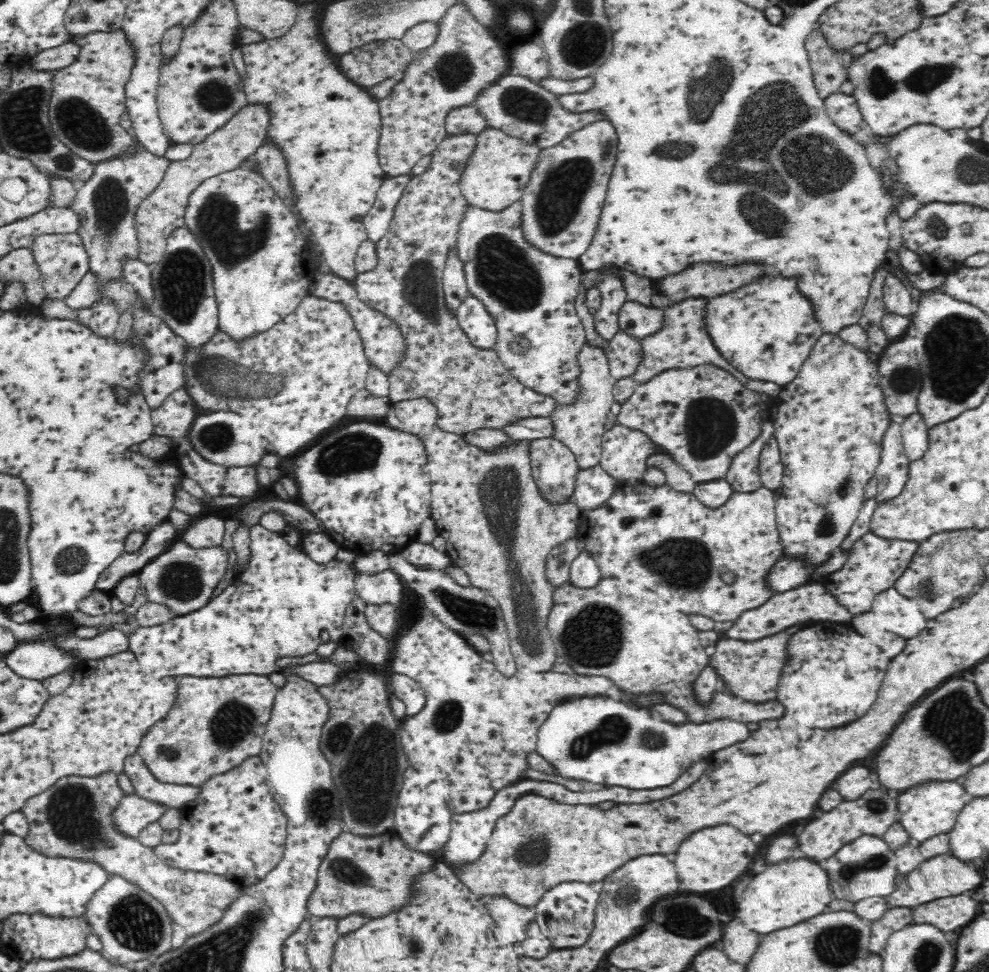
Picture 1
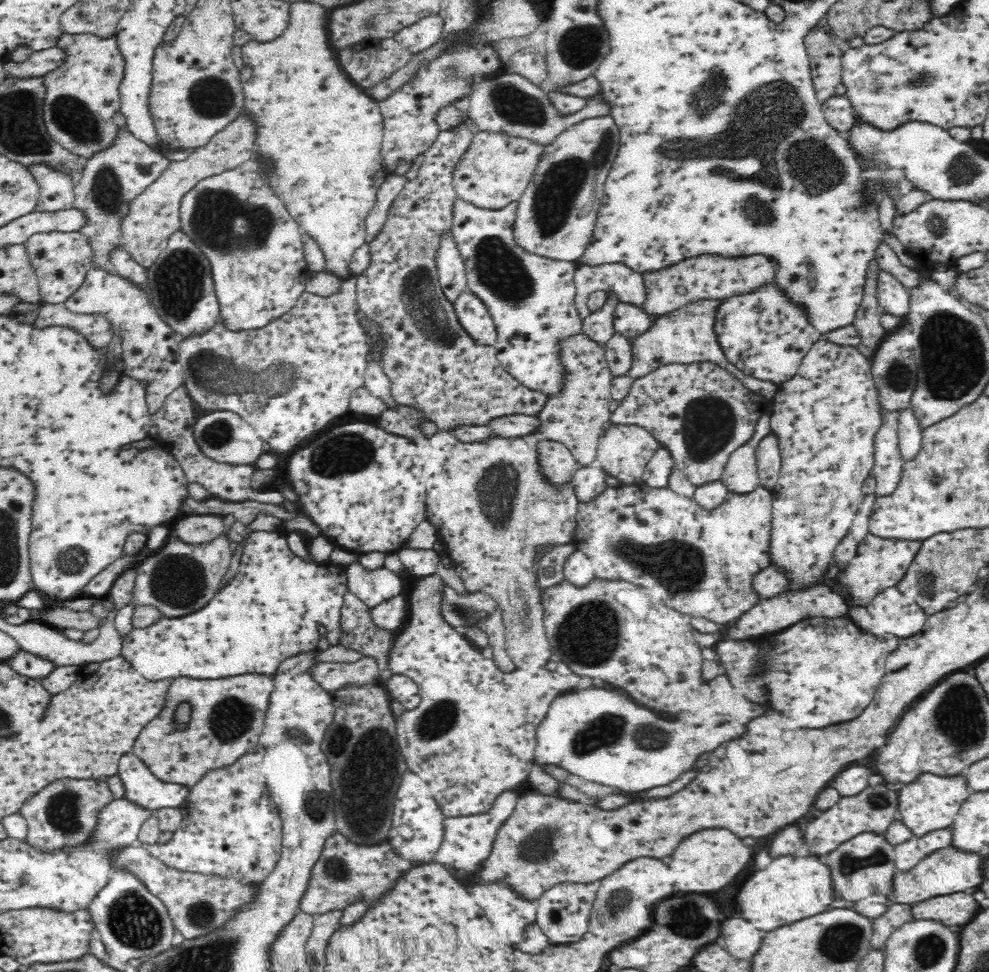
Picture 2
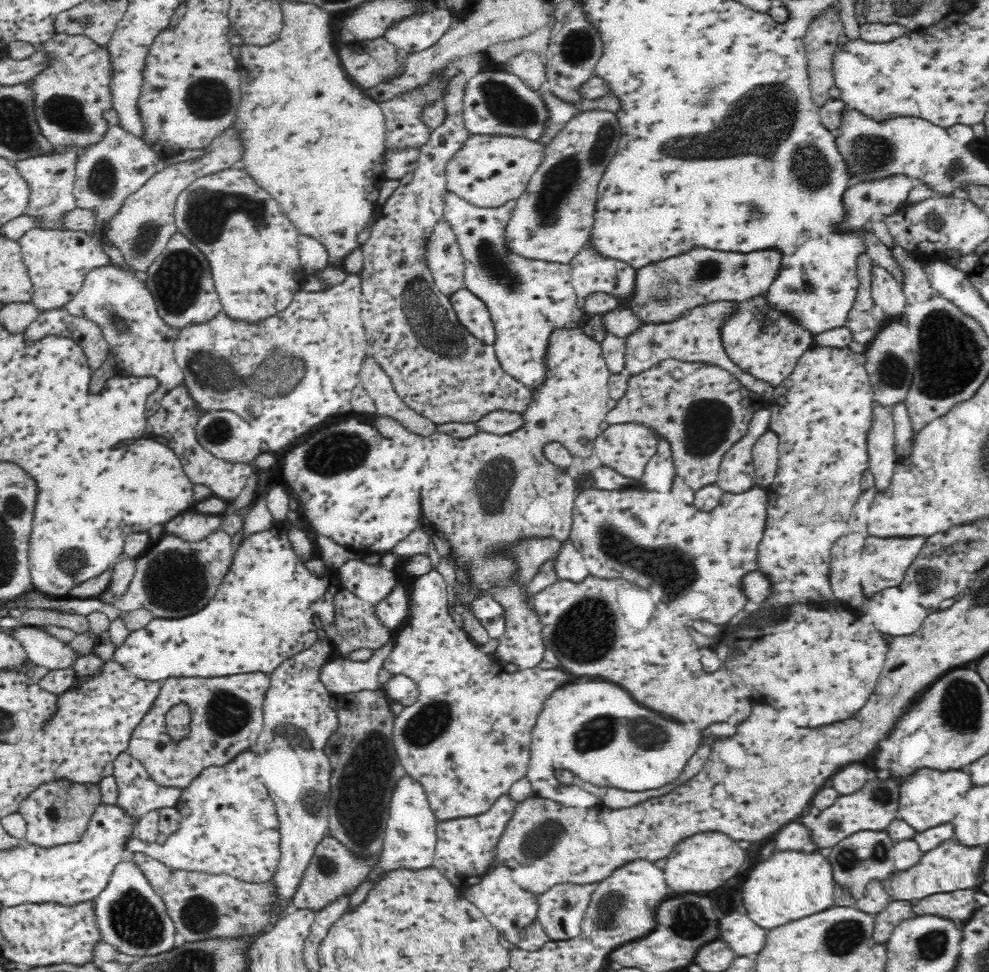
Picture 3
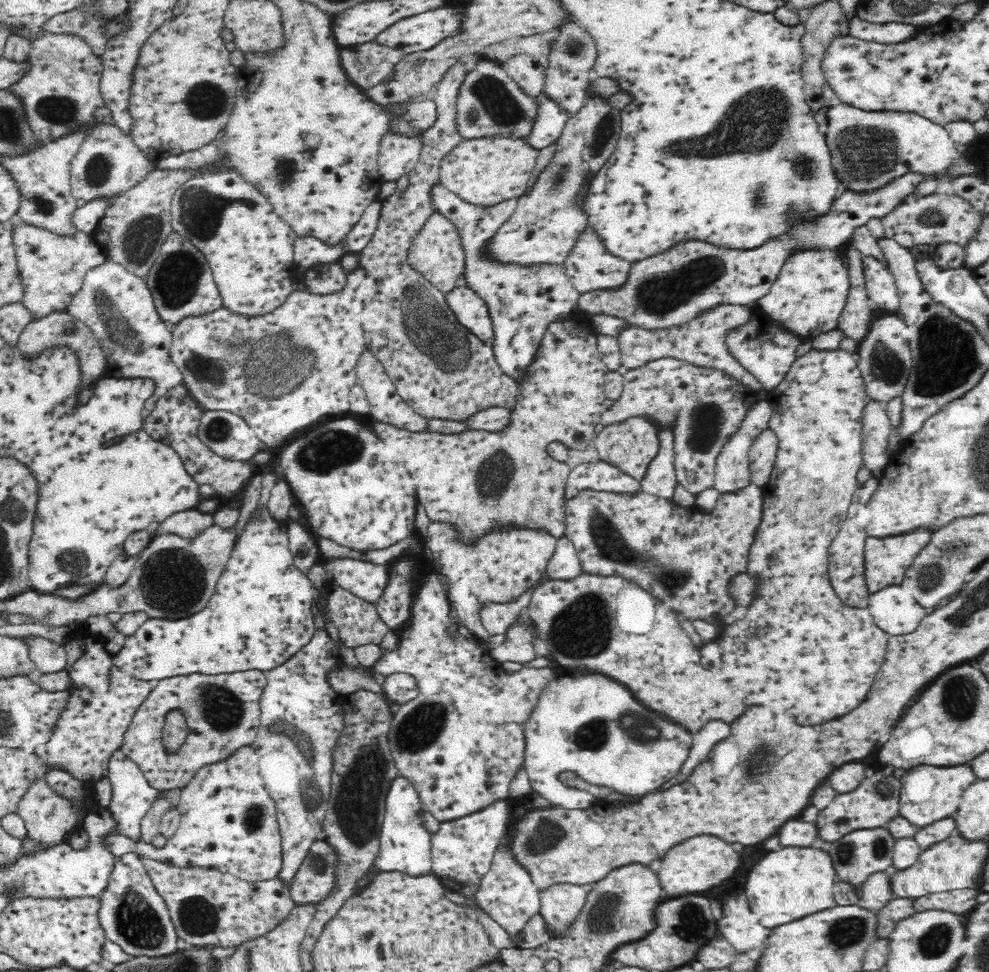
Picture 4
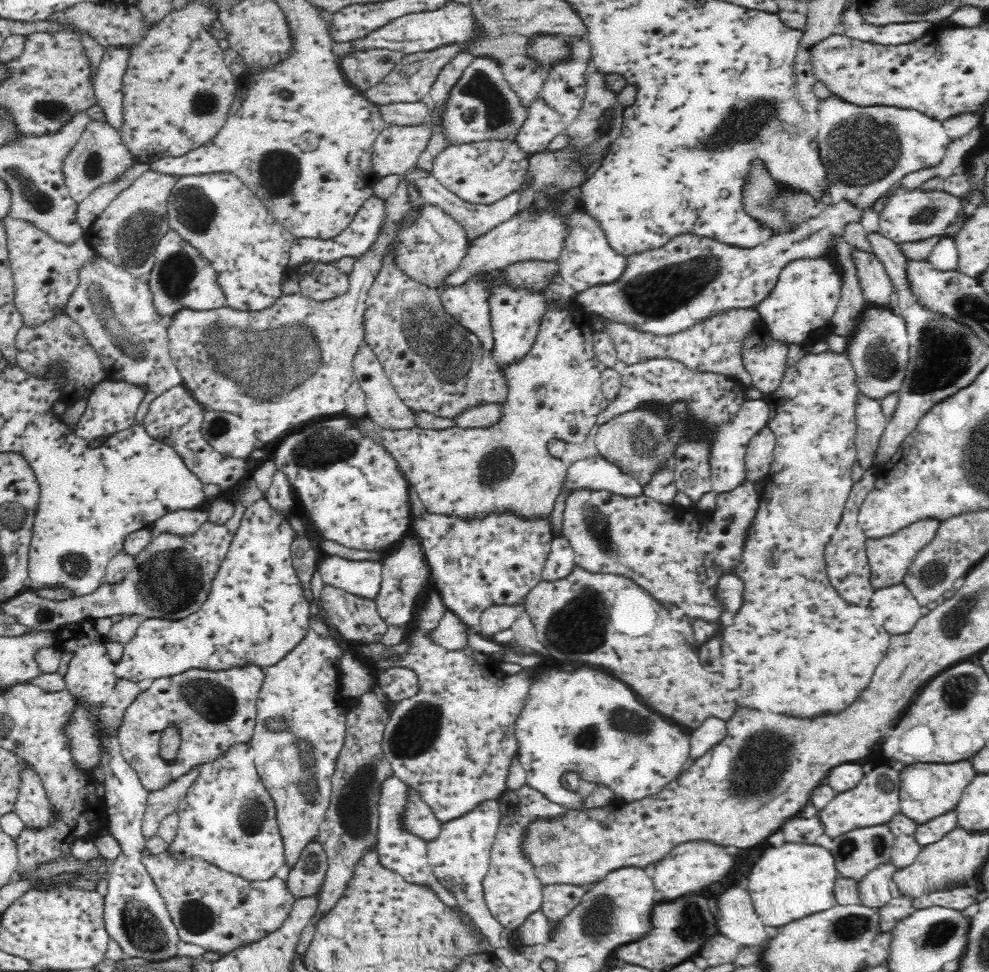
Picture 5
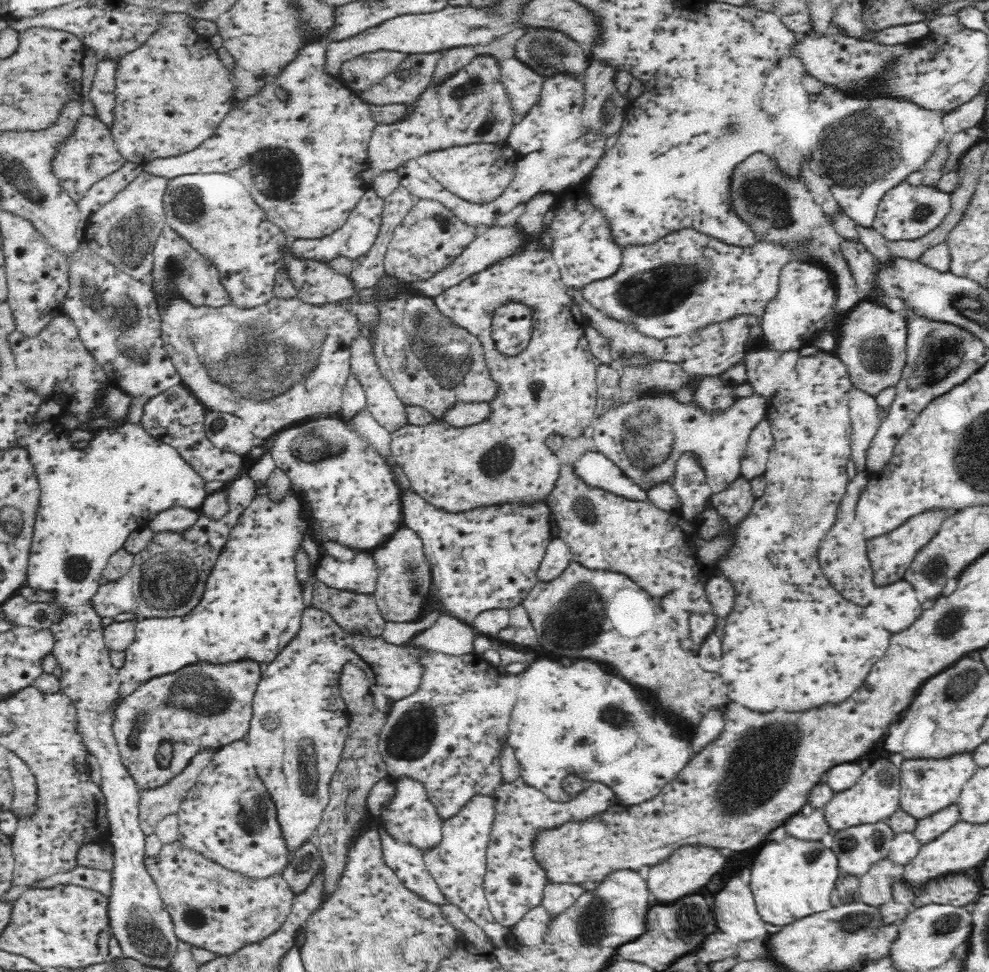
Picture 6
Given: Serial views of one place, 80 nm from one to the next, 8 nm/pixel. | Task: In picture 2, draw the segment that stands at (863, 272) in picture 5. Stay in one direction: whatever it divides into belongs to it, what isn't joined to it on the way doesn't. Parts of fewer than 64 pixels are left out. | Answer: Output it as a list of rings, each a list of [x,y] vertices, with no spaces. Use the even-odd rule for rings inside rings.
[[[878,269],[876,275],[876,298],[882,313],[903,317],[908,312],[909,291],[893,275]]]

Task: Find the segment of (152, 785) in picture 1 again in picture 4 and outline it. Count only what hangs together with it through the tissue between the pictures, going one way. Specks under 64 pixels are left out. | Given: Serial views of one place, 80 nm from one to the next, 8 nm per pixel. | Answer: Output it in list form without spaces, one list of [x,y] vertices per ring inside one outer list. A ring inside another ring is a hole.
[[[120,748],[112,751],[103,777],[109,780],[111,786],[111,797],[106,809],[115,823],[113,830],[120,836],[133,840],[133,842],[141,842],[141,820],[146,816],[159,791],[154,790],[145,781],[140,769],[125,756]]]

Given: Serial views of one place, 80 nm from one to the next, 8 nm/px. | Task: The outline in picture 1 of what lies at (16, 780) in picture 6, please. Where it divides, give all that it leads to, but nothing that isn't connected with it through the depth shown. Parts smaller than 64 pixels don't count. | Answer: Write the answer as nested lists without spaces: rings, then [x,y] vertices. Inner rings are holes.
[[[104,772],[96,778],[67,776],[58,779],[44,792],[31,796],[20,810],[29,822],[28,834],[24,839],[31,848],[34,848],[38,853],[44,853],[46,856],[80,857],[98,861],[110,875],[126,877],[143,891],[158,899],[164,905],[171,919],[186,932],[186,936],[195,937],[202,934],[222,920],[224,912],[227,912],[228,906],[238,900],[238,896],[244,892],[244,887],[239,881],[231,881],[227,877],[210,872],[184,871],[172,868],[154,854],[152,847],[143,846],[136,838],[127,838],[127,836],[117,834],[113,830],[111,818],[109,818],[109,812],[123,797],[122,791],[117,785],[117,776],[118,774],[113,772]]]

